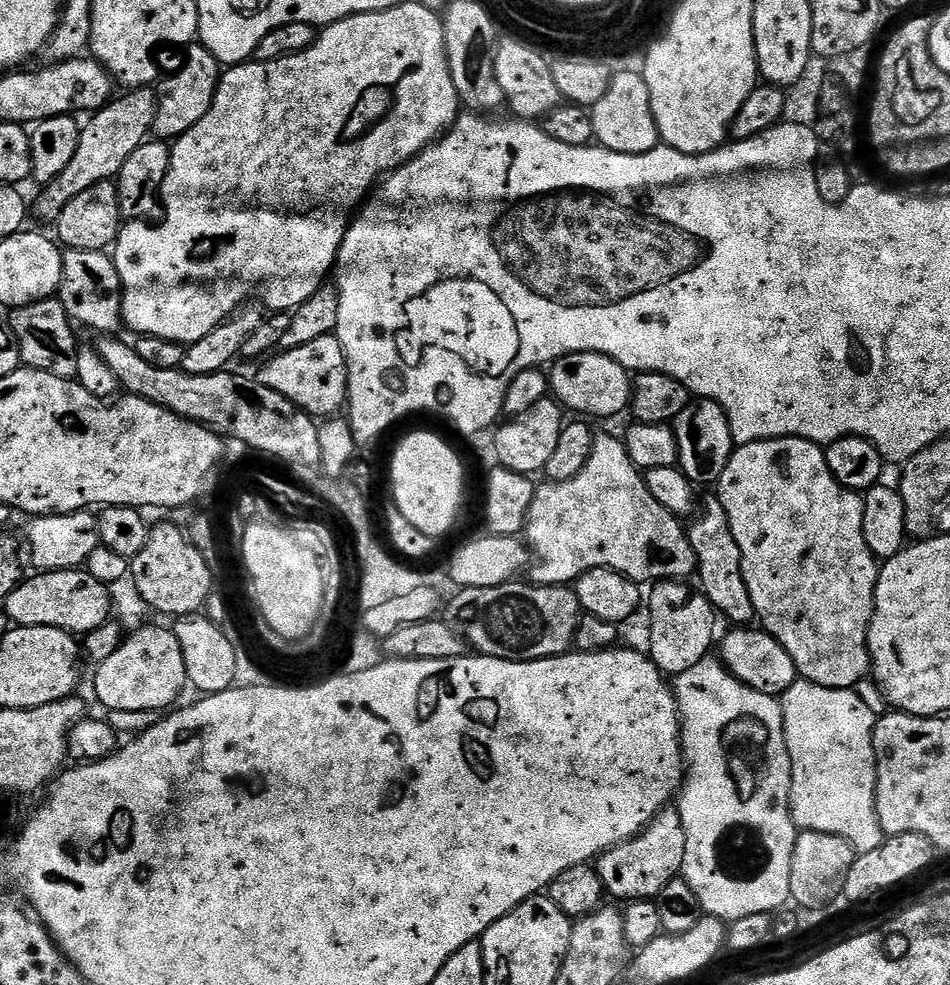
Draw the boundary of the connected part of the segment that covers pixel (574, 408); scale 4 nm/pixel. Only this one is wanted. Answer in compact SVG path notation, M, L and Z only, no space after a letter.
M597 352L566 354L562 358L552 361L550 371L548 372L548 387L551 395L569 413L576 412L572 414L579 414L584 418L592 418L588 416L616 416L623 408L625 411L632 402L633 383L633 377L627 368L623 368L618 362L614 362L614 358L610 358L606 354L598 354Z

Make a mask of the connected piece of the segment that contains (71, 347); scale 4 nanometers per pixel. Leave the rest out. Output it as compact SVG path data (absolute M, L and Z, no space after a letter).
M59 298L11 309L10 323L23 367L42 370L63 380L71 380L75 377L78 366L76 357L78 341L75 332L77 329L74 327L74 321L66 314Z

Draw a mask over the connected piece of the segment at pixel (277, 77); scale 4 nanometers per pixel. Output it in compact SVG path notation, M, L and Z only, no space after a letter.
M401 2L398 6L387 8L384 12L359 12L356 16L348 16L345 20L339 20L333 24L327 25L317 35L316 43L312 47L307 48L305 52L299 52L293 56L283 56L277 60L262 60L259 62L245 62L242 64L233 64L220 77L220 85L214 94L214 102L210 106L210 110L206 114L206 118L202 118L202 122L198 122L190 130L186 130L186 134L177 136L174 143L171 145L170 151L172 157L170 158L170 166L166 174L166 182L160 191L160 199L164 205L164 219L155 224L152 222L145 222L142 220L133 220L125 223L120 229L120 235L116 238L114 245L114 259L116 262L116 269L120 275L120 287L124 290L124 318L123 323L128 324L136 331L137 337L142 336L157 336L163 340L170 342L178 342L185 346L198 342L202 338L206 338L206 334L210 334L210 330L214 330L220 324L224 323L233 312L237 311L245 303L244 300L252 291L255 290L259 284L264 284L264 301L263 307L269 313L293 313L297 308L302 307L309 298L313 296L320 288L325 287L327 278L333 271L334 265L340 255L340 244L344 240L344 236L348 232L350 223L350 215L348 211L359 209L361 205L369 199L370 193L377 187L378 181L387 176L389 172L396 171L409 160L413 160L419 152L424 151L429 144L439 141L441 137L447 133L448 129L456 122L456 117L461 115L462 101L456 92L454 86L454 78L448 69L448 55L444 49L444 22L437 13L426 10L426 6L422 6L418 2Z

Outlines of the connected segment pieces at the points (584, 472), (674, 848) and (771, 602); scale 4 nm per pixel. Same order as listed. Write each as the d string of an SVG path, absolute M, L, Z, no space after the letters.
M597 435L592 452L580 473L571 480L547 483L541 483L537 487L522 529L523 539L534 561L526 572L531 583L568 586L579 576L595 568L621 572L641 586L652 586L657 582L684 582L689 579L687 576L696 576L696 555L688 541L685 525L674 513L663 508L654 498L654 494L650 494L641 469L634 466L619 435Z
M669 806L654 817L643 832L631 840L625 840L616 848L603 852L595 861L596 872L602 878L604 891L609 897L617 896L620 902L633 900L651 900L660 895L662 889L672 880L677 879L684 871L684 859L686 858L686 830L682 826L679 807Z
M797 436L755 440L739 445L733 451L730 462L726 462L726 470L722 470L719 480L714 485L714 492L720 497L722 510L726 510L730 530L734 530L734 542L738 542L738 550L742 554L742 574L746 578L746 590L750 590L750 602L754 602L759 627L770 633L783 646L786 654L794 658L794 666L803 679L827 688L850 689L860 686L856 684L862 683L864 679L867 681L872 667L872 659L868 653L868 631L874 614L876 583L880 577L881 565L877 557L872 555L870 546L866 546L866 534L862 530L863 495L844 488L836 481L834 474L830 474L830 466L826 462L821 445Z

